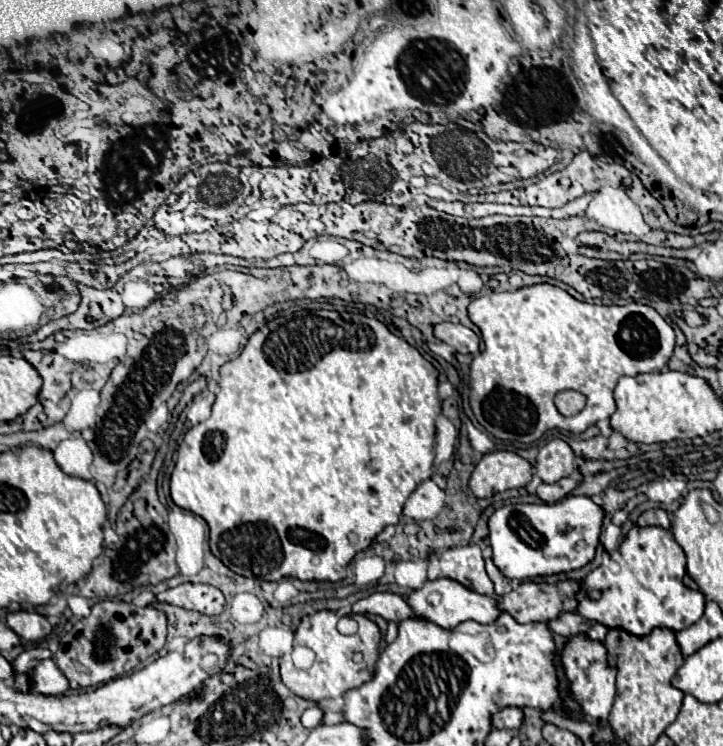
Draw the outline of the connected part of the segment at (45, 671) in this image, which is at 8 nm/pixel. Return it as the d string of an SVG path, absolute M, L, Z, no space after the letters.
M42 660L32 670L32 690L40 694L64 694L70 688L68 678L58 670L54 660Z

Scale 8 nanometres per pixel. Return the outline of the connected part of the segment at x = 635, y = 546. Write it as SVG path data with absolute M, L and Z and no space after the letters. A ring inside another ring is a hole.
M632 526L618 550L612 552L612 560L618 568L612 570L608 566L598 566L580 580L580 590L576 592L576 614L590 622L604 624L606 628L626 630L638 638L650 634L654 628L668 628L674 632L684 630L704 614L706 596L682 584L686 556L670 530L660 526ZM590 590L598 590L600 598L592 600L588 596Z

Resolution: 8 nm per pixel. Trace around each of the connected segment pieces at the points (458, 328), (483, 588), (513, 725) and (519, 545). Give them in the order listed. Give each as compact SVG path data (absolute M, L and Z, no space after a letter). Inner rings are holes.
M442 322L434 326L434 336L462 354L478 354L480 352L480 338L462 324Z
M476 544L448 548L428 564L428 580L452 578L472 592L496 596L492 580L484 570L484 558Z
M504 708L498 714L492 716L492 724L494 728L510 728L510 730L518 730L524 722L524 712L522 708Z
M568 496L558 504L508 504L488 520L492 560L510 580L552 576L586 566L596 552L604 512L586 496Z

